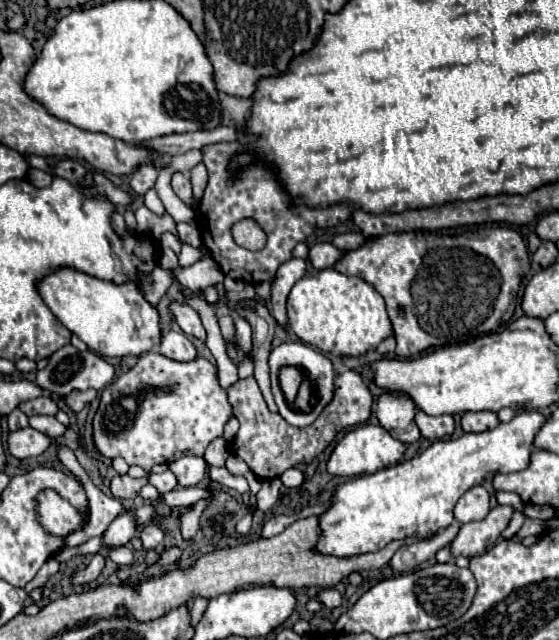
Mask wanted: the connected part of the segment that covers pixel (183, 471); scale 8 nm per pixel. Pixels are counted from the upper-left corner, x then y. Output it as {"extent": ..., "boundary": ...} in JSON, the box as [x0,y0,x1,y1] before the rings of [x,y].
{"extent":[168,456,206,486],"boundary":[[[182,456],[168,464],[168,468],[174,472],[180,486],[196,486],[206,476],[206,462],[198,456]]]}

